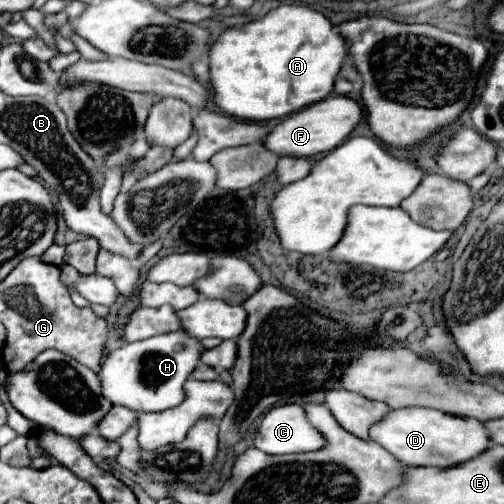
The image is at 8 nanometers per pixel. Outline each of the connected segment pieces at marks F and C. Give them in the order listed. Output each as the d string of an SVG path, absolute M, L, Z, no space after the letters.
M333 95L281 119L277 125L269 129L267 137L263 139L263 145L267 151L277 155L289 155L289 157L321 155L341 145L349 137L349 133L357 127L359 119L361 119L361 107L357 101L345 95Z
M295 403L271 407L257 427L253 447L269 455L315 451L325 439L305 419L303 407Z

